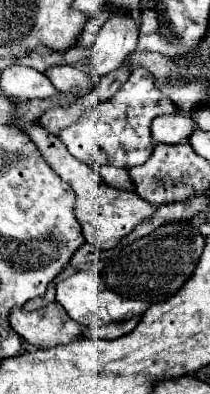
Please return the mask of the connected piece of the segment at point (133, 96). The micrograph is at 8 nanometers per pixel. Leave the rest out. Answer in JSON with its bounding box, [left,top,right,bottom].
[60,69,174,169]

